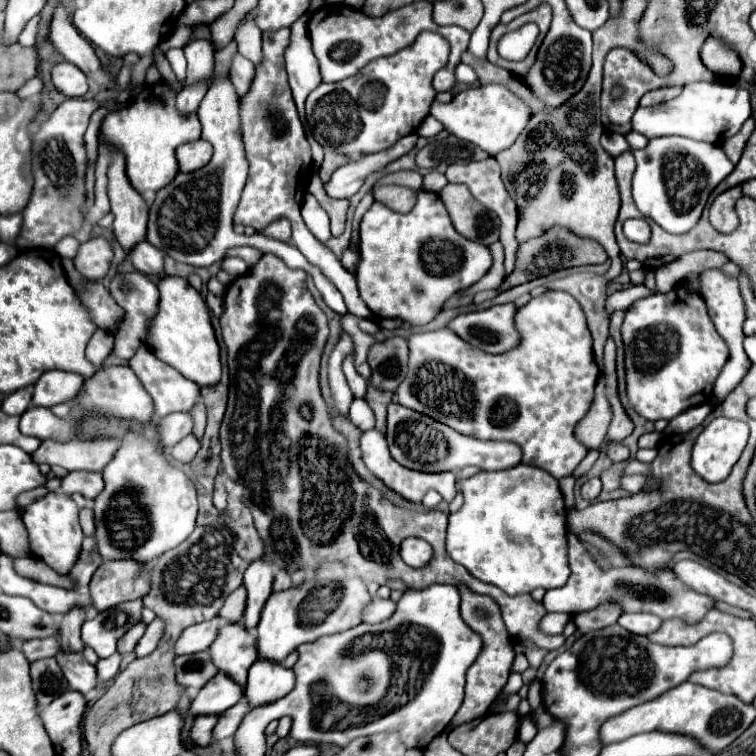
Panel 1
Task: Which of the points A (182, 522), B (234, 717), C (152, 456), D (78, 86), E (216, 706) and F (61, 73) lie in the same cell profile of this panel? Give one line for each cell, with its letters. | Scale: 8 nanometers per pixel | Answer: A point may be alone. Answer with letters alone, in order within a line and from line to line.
A C
B
D F
E

